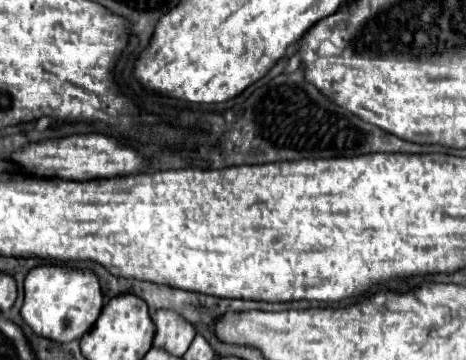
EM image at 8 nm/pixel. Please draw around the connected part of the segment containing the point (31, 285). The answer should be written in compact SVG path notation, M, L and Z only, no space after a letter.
M42 264L32 268L24 280L24 304L20 314L38 336L56 342L70 342L82 338L92 328L102 312L102 306L104 296L98 276L92 270Z

